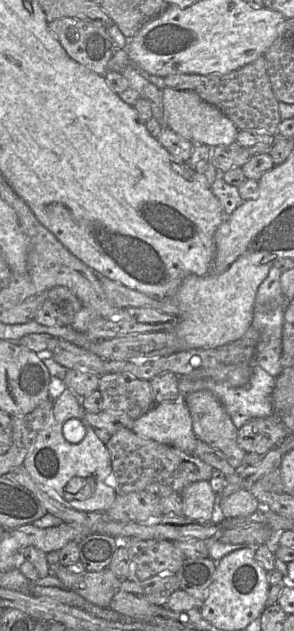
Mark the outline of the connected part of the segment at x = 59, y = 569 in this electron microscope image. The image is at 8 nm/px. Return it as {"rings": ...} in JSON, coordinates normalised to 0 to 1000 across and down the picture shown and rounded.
{"rings":[[[194,892],[170,895],[170,908],[289,951],[347,964],[374,964],[378,951],[415,922],[371,900],[252,910]]]}

